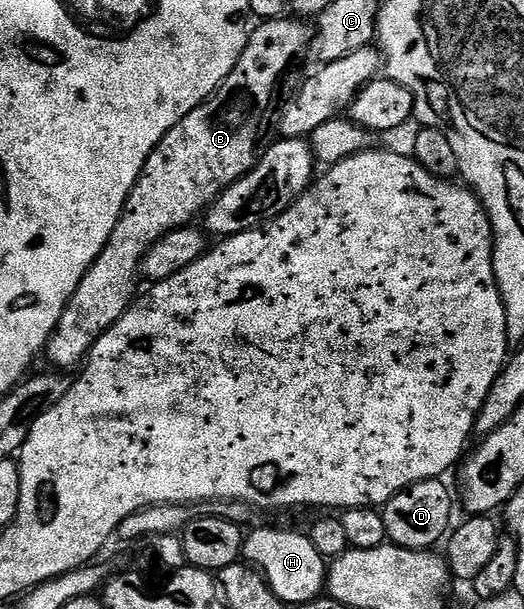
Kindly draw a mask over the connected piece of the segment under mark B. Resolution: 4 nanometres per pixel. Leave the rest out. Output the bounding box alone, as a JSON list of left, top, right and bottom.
[43,16,315,372]

